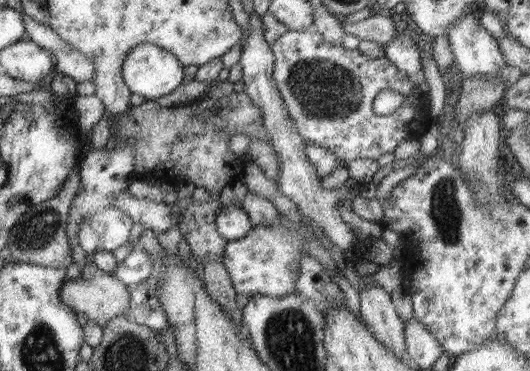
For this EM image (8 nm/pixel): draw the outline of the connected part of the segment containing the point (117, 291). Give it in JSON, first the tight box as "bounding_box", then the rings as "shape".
{"bounding_box":[60,261,130,327],"shape":[[[87,261],[82,274],[74,280],[66,280],[60,288],[60,299],[64,305],[72,308],[72,311],[88,317],[100,327],[106,326],[116,316],[127,314],[130,304],[130,292],[113,273],[99,270],[92,261]]]}

